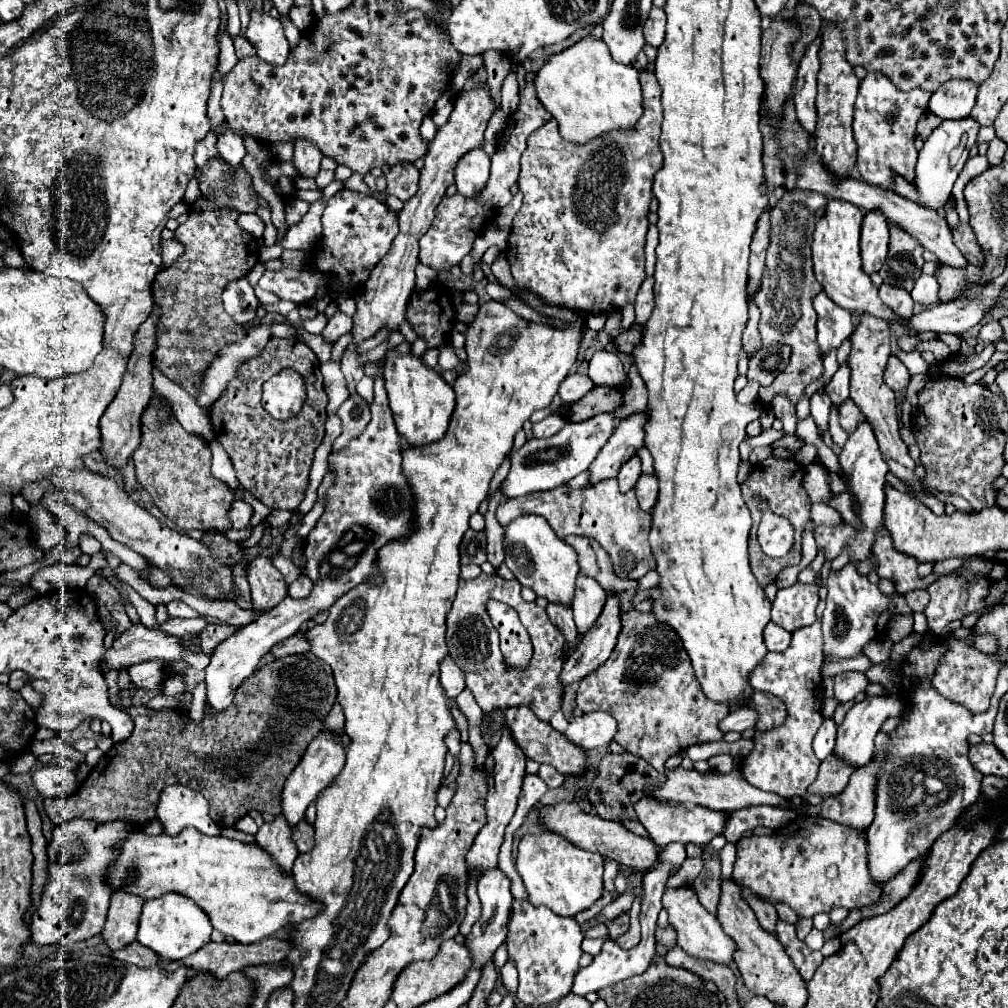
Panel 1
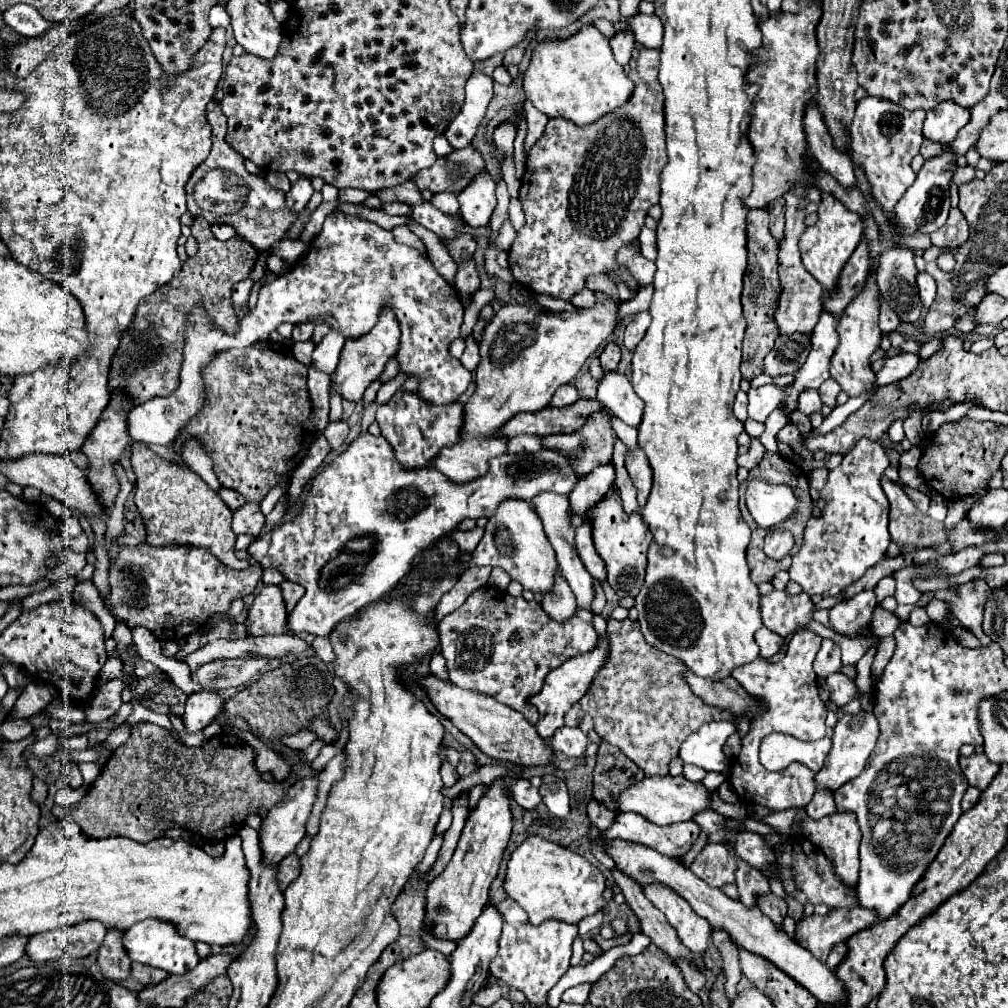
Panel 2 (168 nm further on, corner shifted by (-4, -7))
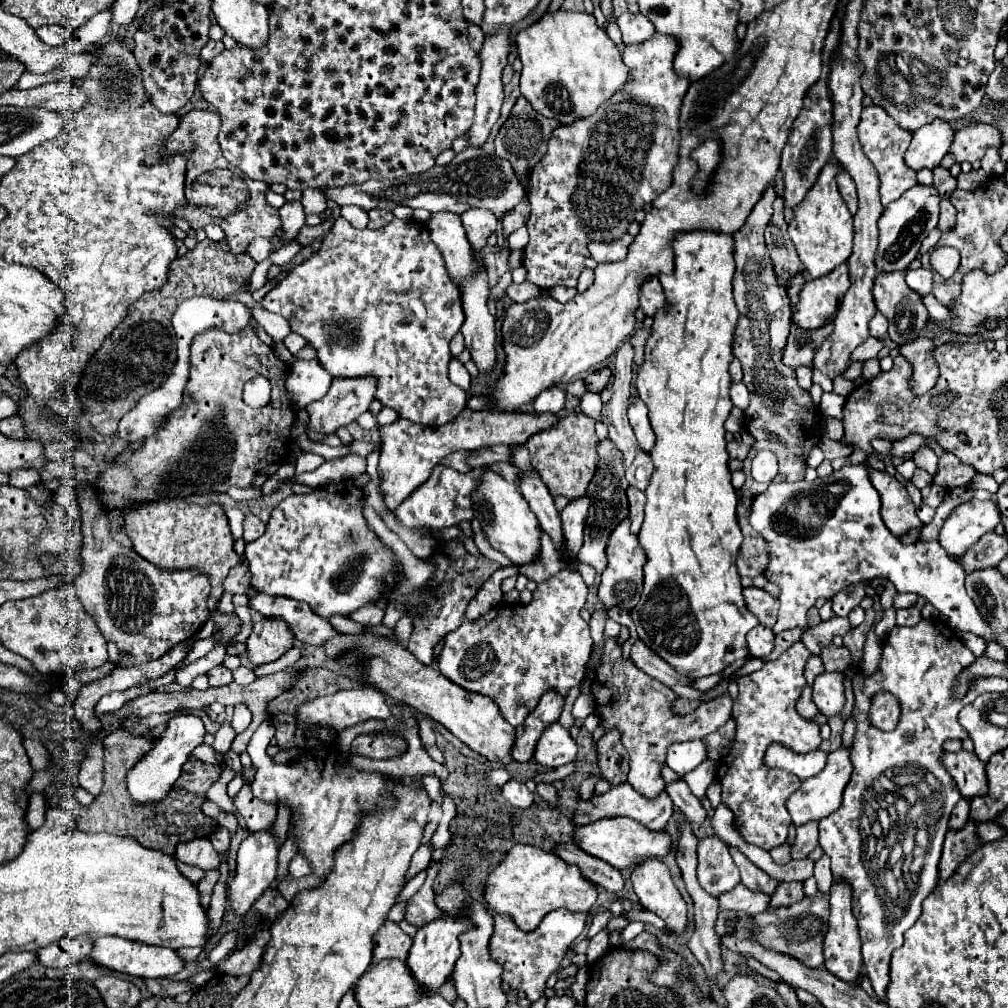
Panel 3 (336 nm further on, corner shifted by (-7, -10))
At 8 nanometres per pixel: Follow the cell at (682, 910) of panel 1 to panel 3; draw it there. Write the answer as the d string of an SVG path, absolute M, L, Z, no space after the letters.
M648 857L634 867L630 879L642 907L664 919L670 931L682 933L686 927L686 901L672 883L668 867L660 859Z

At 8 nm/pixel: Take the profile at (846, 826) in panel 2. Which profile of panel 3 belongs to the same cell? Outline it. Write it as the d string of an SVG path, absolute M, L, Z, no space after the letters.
M832 885L830 889L830 921L828 933L824 937L824 965L826 969L846 983L854 983L858 973L862 971L862 955L860 955L860 935L856 929L856 919L852 917L850 907L852 893L848 893L848 885Z

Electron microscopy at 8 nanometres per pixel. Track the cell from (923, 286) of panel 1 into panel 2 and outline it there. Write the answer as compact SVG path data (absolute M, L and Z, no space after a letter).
M923 272L923 274L917 276L917 286L919 286L919 296L921 296L923 306L929 308L933 304L933 300L935 300L935 290L937 290L935 280L927 272Z

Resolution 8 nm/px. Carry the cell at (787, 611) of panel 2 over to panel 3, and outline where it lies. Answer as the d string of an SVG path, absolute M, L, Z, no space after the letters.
M744 587L742 593L744 593L744 601L746 601L748 609L760 619L760 623L772 627L776 623L776 613L780 607L776 597L772 597L770 593L766 593L758 587Z

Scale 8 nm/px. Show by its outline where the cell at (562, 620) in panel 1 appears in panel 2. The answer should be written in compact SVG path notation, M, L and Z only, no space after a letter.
M557 574L557 590L553 590L553 594L543 596L543 610L557 622L565 622L577 612L575 594L571 592L569 584L561 574Z

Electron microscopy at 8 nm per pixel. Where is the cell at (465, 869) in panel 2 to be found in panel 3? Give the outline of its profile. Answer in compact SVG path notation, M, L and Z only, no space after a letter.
M442 917L442 921L432 921L428 925L424 925L424 929L420 929L414 935L414 943L408 951L406 957L406 965L410 969L410 975L414 977L414 981L420 985L420 989L424 993L434 993L452 973L456 959L460 957L460 941L458 935L468 929L468 921L464 919L454 919L454 917Z

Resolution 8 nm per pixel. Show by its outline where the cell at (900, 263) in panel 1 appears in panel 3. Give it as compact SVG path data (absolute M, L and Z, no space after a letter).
M878 273L874 279L874 303L878 307L878 311L888 319L888 335L894 343L898 345L906 345L910 341L914 341L916 337L922 335L922 329L926 327L928 321L928 311L924 309L924 305L920 305L920 297L908 289L906 281L904 281L904 273Z

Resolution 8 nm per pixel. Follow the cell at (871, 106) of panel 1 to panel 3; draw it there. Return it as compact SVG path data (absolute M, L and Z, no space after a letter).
M870 105L862 109L862 119L858 123L858 139L862 145L864 155L872 161L872 165L878 171L880 177L880 199L886 207L890 201L896 201L904 191L916 185L916 171L904 167L904 153L908 149L908 141L912 139L912 133L896 127L896 123L884 113L882 107Z

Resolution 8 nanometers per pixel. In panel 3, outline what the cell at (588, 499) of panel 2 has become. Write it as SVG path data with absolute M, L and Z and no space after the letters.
M582 497L580 501L570 501L562 515L562 551L558 553L558 559L562 565L570 565L576 561L578 549L582 547L582 531L584 531L584 521L588 515L588 505L590 499Z

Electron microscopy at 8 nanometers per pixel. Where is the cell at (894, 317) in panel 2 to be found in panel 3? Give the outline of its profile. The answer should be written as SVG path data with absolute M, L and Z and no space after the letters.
M876 313L876 315L870 319L868 327L870 327L870 335L876 337L876 339L880 339L880 337L886 337L888 321L884 321L884 315L882 315L882 313Z

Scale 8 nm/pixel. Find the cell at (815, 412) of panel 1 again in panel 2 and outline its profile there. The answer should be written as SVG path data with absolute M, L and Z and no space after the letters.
M805 390L805 394L801 394L801 402L799 402L799 410L807 416L815 414L815 412L821 412L823 408L823 402L817 394L817 390Z

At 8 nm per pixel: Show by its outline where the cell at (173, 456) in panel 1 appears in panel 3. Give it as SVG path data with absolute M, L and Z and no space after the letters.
M170 499L164 503L140 505L132 513L124 515L124 531L132 541L132 549L156 565L158 569L172 569L172 571L186 571L198 569L200 573L208 575L210 579L210 595L208 595L208 611L210 619L214 621L214 637L218 645L230 643L240 633L240 619L236 613L220 613L218 603L224 593L224 579L228 571L240 561L234 553L234 539L228 527L228 519L220 505L188 505L184 499Z

